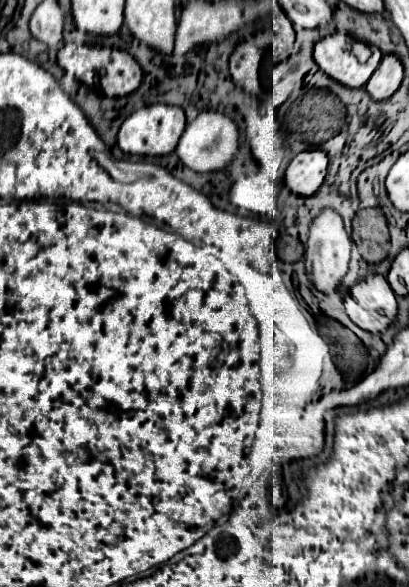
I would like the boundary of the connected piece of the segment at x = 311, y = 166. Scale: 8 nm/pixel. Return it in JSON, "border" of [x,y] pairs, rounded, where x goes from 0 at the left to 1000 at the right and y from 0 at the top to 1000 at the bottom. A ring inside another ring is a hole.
{"border":[[[787,254],[729,261],[699,288],[699,319],[724,332],[768,332],[797,302],[802,264]]]}

